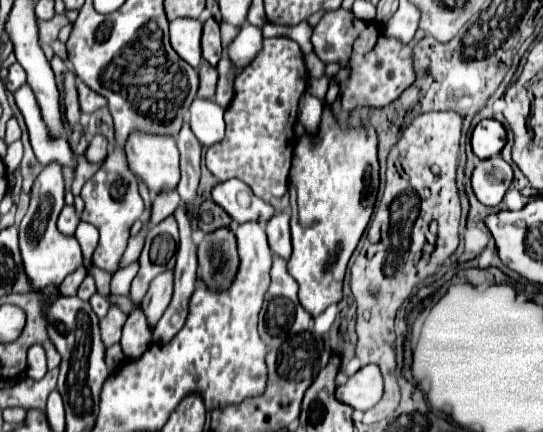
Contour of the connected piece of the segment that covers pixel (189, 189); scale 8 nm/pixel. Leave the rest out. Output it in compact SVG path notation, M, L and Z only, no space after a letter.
M188 123L182 125L176 137L176 145L180 151L180 183L176 191L184 201L184 205L188 205L188 213L192 213L192 219L194 219L194 211L196 211L194 197L200 181L200 143L192 135Z

